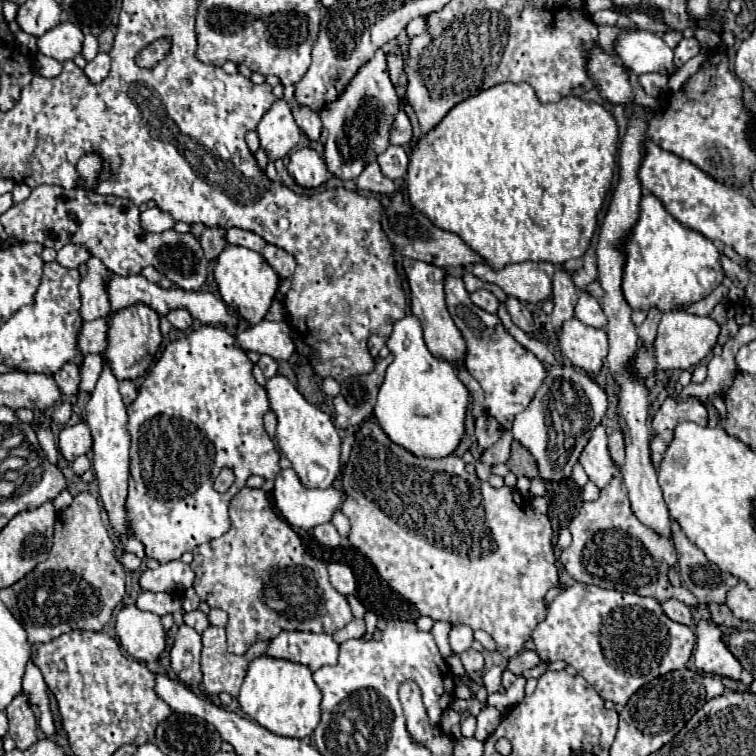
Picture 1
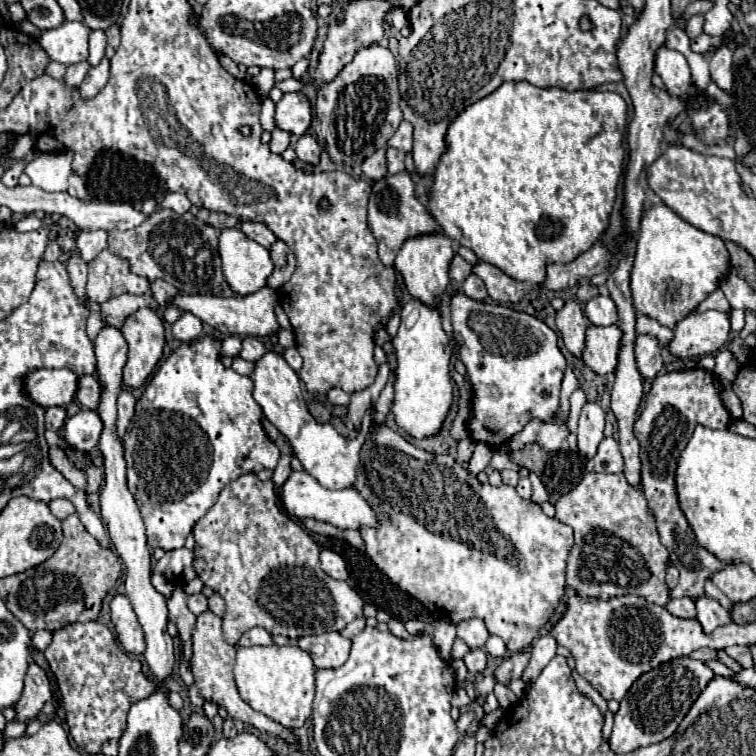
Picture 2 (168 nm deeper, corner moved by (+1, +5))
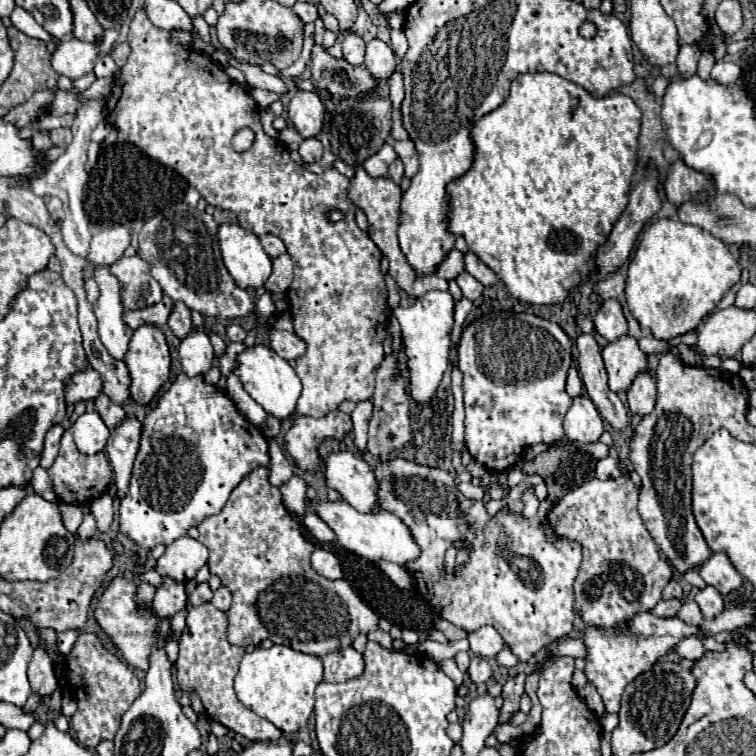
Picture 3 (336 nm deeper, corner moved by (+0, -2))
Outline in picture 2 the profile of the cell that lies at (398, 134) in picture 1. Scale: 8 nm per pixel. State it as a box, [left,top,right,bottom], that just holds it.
[387,121,413,153]

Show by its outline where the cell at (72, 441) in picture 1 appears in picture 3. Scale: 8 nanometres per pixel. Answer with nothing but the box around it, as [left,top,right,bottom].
[72,412,110,454]

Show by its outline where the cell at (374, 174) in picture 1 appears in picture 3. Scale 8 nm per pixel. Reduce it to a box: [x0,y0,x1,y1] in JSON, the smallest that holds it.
[362,144,396,178]

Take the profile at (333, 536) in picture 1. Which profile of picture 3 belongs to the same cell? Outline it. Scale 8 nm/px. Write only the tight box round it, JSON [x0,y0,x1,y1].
[304,512,334,542]

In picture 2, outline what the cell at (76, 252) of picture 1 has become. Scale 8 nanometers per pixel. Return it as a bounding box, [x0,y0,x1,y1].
[77,229,107,263]

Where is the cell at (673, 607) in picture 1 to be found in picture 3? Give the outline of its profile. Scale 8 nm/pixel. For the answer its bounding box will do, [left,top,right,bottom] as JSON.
[678,600,702,624]

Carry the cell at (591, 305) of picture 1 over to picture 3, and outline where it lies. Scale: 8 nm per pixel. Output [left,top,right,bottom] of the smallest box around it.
[594,300,628,342]

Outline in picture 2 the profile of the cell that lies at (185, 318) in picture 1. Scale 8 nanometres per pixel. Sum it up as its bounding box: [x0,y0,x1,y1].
[173,313,203,343]

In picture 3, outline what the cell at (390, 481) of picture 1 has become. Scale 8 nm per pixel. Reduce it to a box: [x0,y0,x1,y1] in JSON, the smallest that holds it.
[374,458,582,662]

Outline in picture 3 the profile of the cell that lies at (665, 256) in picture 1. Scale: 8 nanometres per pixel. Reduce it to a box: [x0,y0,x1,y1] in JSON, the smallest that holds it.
[626,218,740,340]

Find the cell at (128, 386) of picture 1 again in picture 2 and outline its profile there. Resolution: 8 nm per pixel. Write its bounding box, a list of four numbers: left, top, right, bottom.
[117,389,135,441]

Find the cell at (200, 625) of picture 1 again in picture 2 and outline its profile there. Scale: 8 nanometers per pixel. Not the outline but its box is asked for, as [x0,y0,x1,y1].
[189,593,207,615]

